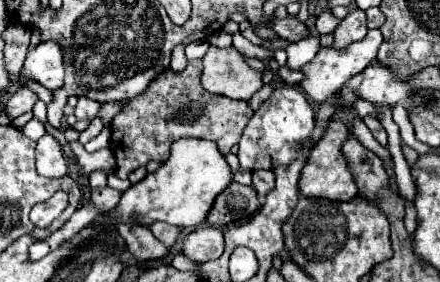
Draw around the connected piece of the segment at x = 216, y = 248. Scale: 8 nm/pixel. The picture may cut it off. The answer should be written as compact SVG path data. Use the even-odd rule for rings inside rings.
M199 226L183 240L183 254L193 262L217 260L223 254L223 232L215 226Z

